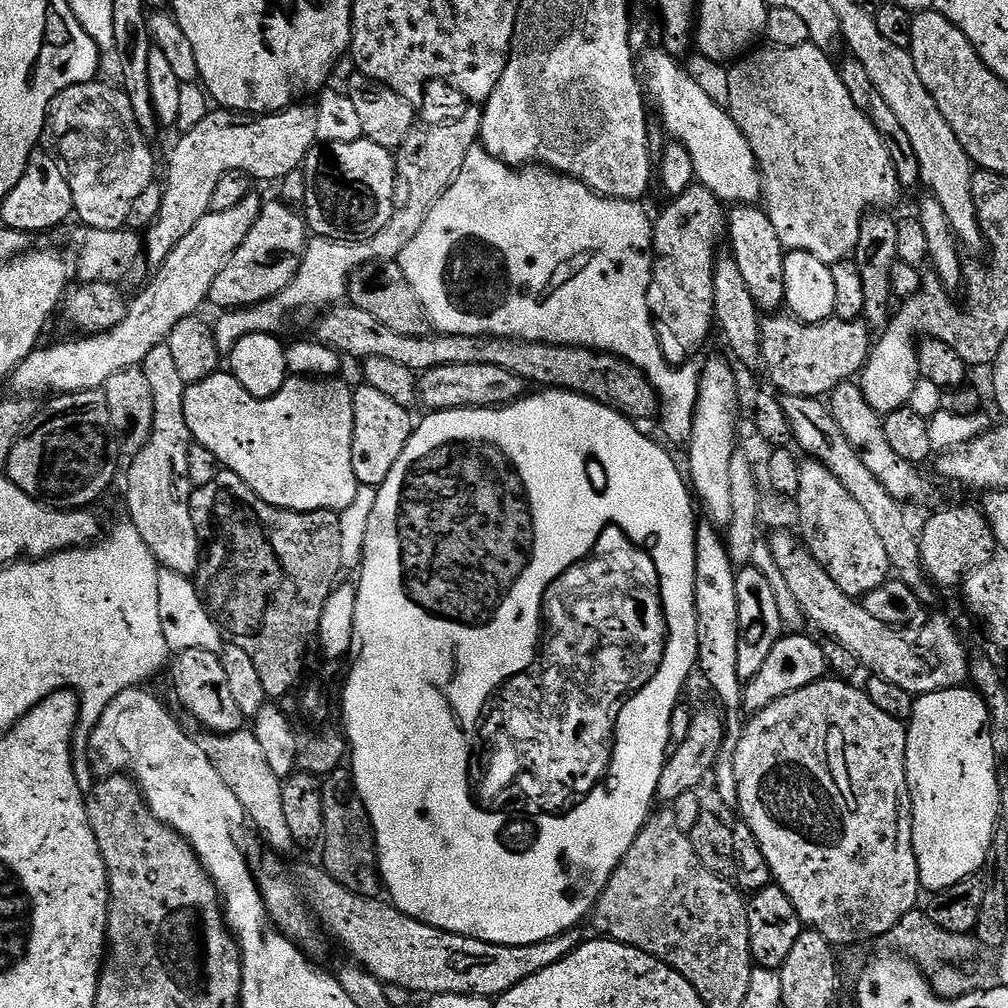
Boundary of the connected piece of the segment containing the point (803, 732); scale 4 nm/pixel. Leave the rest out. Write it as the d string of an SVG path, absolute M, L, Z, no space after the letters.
M825 678L816 684L806 686L802 690L794 690L794 694L786 694L786 698L778 698L778 702L770 702L766 710L755 713L747 721L741 741L738 742L734 754L734 773L737 775L738 812L744 816L742 822L750 826L762 854L772 871L772 879L779 888L794 902L794 910L798 910L798 918L805 929L822 934L833 946L840 944L856 944L859 940L872 940L875 936L887 937L906 918L906 914L917 911L922 893L920 875L918 874L918 858L914 854L912 841L912 795L908 789L908 771L906 770L906 742L908 730L905 721L890 718L890 714L878 710L874 702L870 702L867 691L863 687L855 688L855 683L839 678Z

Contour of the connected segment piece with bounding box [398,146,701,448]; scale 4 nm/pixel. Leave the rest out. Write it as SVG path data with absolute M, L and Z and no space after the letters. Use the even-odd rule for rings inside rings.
M477 146L466 154L466 162L462 162L462 170L454 178L454 182L438 198L438 202L430 210L426 222L422 222L422 230L418 230L414 242L402 250L398 257L401 270L406 274L406 282L414 286L414 294L418 294L418 302L422 302L425 314L431 320L431 327L440 334L458 334L459 336L501 336L506 340L529 340L543 344L565 344L575 348L592 348L596 352L608 352L612 356L621 356L642 370L647 376L650 386L663 390L660 396L658 420L664 423L665 441L669 445L685 447L693 434L695 397L684 388L696 390L700 382L701 369L693 366L677 366L670 363L660 345L656 334L654 312L648 309L648 291L653 291L652 282L652 226L653 217L643 208L643 203L635 200L612 200L608 196L599 196L582 181L571 176L562 176L558 172L543 166L524 166L517 170L511 164L503 164L494 158L483 146Z

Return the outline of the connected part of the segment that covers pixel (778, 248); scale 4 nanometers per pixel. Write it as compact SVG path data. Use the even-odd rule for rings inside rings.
M736 206L728 212L727 243L732 243L730 254L734 262L738 262L738 270L750 289L750 298L760 308L761 313L776 314L785 307L786 266L784 257L786 249L778 238L778 230L774 230L774 222L770 222L767 211L760 206Z

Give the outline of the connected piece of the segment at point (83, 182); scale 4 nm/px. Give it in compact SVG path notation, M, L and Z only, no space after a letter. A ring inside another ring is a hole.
M100 83L70 86L54 97L42 144L59 160L70 182L75 219L80 219L84 228L119 232L125 227L134 198L154 183L156 156L148 145L149 137L134 118L123 87Z

